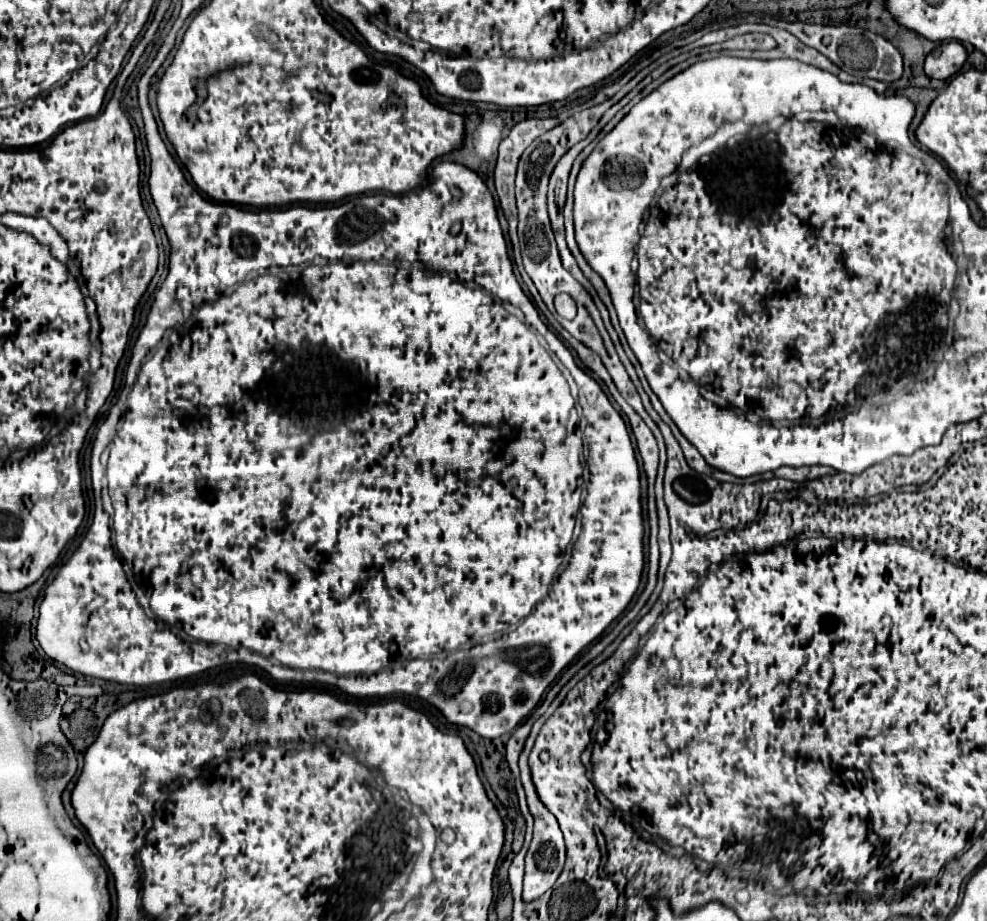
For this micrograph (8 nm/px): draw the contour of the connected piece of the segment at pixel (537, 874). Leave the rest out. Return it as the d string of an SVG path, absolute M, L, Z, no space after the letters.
M521 753L521 757L519 757L519 771L521 771L521 785L527 795L529 811L535 817L535 833L533 833L533 841L531 841L531 847L525 857L525 879L523 879L523 901L529 903L529 901L539 899L545 891L553 889L553 885L565 865L565 843L563 843L563 835L561 835L561 829L559 829L555 817L543 807L543 803L539 801L539 797L535 793L535 787L533 787L531 775L529 775L527 753Z

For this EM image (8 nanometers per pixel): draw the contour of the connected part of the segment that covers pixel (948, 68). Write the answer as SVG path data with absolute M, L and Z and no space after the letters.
M957 41L937 45L925 59L925 73L933 79L947 79L955 75L967 59L967 49Z

